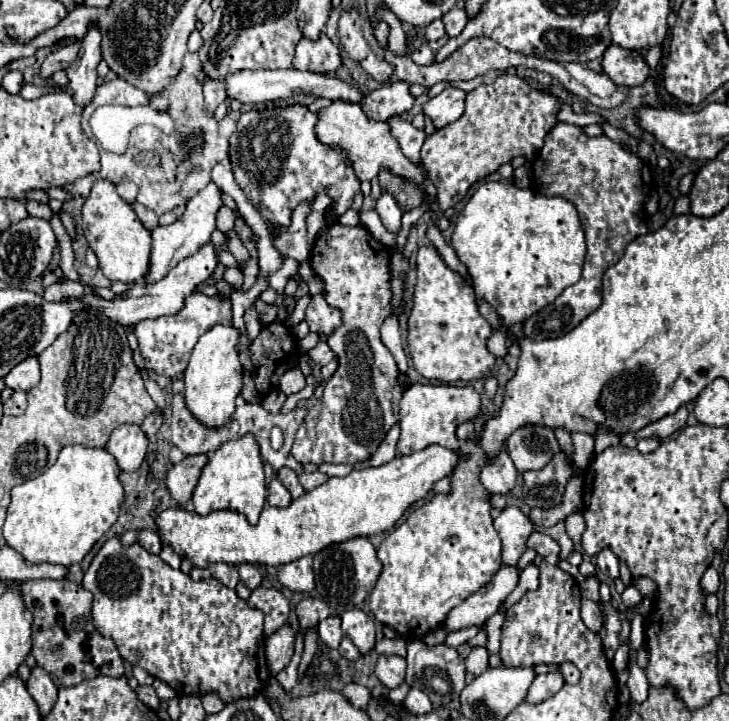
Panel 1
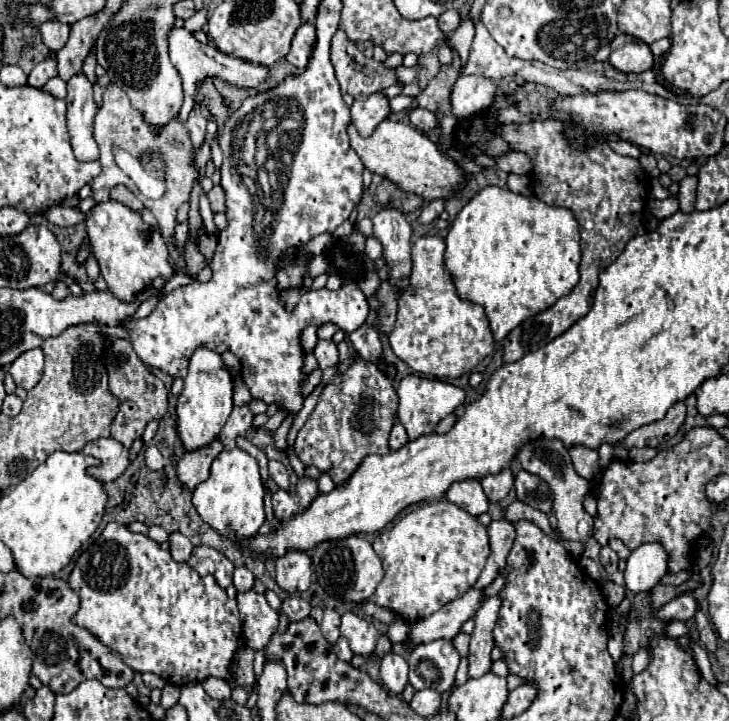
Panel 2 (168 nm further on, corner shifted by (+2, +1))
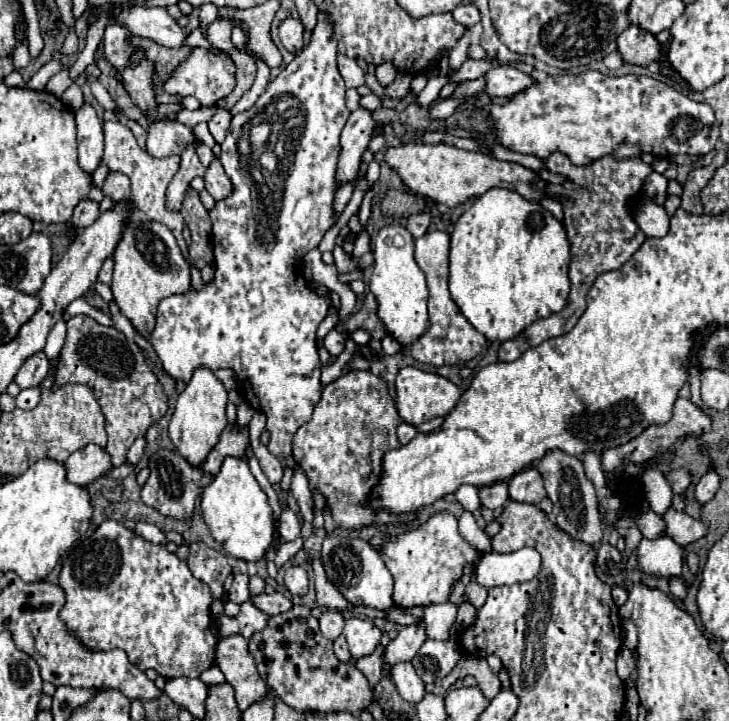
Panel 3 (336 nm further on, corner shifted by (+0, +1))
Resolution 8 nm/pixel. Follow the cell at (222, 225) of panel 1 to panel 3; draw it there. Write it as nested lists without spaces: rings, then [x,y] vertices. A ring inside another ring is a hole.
[[[218,159],[212,161],[212,165],[206,169],[206,175],[204,175],[204,181],[206,181],[206,191],[216,199],[216,201],[222,201],[226,199],[226,195],[230,195],[232,191],[232,183],[230,179],[226,177],[222,165]]]

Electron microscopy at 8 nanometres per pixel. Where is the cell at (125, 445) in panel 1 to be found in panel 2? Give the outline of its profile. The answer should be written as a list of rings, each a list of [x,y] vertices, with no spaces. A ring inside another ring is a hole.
[[[112,437],[96,439],[94,443],[86,443],[82,453],[100,461],[100,465],[88,467],[88,475],[92,475],[94,479],[102,483],[118,479],[130,465],[128,449],[120,447],[120,443],[116,443]]]

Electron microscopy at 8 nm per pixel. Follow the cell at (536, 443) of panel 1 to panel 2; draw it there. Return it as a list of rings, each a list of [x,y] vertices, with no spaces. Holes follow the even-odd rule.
[[[536,439],[536,441],[526,443],[526,445],[520,449],[520,453],[518,453],[516,459],[520,461],[520,465],[522,465],[528,473],[534,473],[534,475],[538,475],[542,481],[548,483],[548,487],[550,487],[550,491],[552,491],[552,497],[554,497],[552,509],[554,509],[556,519],[558,519],[558,527],[556,527],[556,529],[558,529],[566,539],[582,541],[582,543],[584,543],[584,541],[588,539],[588,535],[584,537],[584,535],[578,533],[578,523],[580,523],[582,519],[586,519],[586,521],[592,525],[592,517],[584,511],[584,505],[582,505],[584,497],[586,497],[588,491],[590,491],[590,483],[574,471],[574,465],[572,465],[572,461],[570,461],[568,449],[566,449],[558,439]]]

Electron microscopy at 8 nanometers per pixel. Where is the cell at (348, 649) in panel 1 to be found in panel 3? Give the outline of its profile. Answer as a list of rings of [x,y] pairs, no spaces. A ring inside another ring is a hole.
[[[340,635],[336,641],[334,641],[334,653],[340,661],[352,661],[352,655],[348,651],[348,645],[346,645],[346,637]]]

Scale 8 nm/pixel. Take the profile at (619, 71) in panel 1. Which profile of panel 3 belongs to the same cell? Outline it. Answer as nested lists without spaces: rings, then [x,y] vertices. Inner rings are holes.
[[[630,25],[618,37],[618,53],[622,55],[624,63],[648,67],[660,57],[660,45],[656,37],[636,25]]]

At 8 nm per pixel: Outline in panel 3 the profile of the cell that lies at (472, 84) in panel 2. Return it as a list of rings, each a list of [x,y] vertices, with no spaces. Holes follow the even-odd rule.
[[[494,67],[486,73],[484,93],[488,97],[508,97],[520,93],[534,85],[534,79],[528,73],[522,73],[514,67]]]

